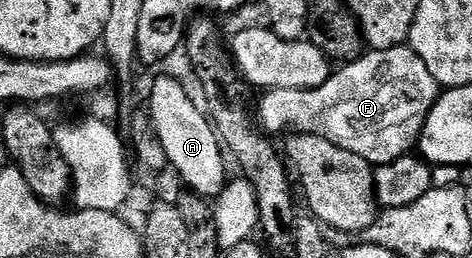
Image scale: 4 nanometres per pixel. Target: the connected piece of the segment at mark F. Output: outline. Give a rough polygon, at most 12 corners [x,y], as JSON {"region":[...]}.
{"region":[[410,46],[260,95],[268,134],[372,166],[418,145],[441,85]]}

